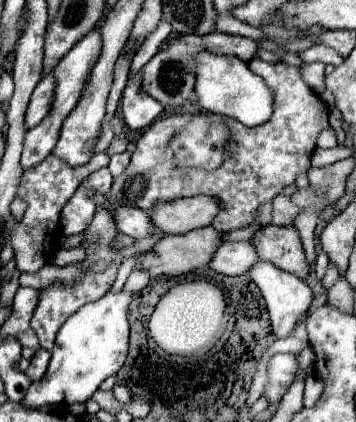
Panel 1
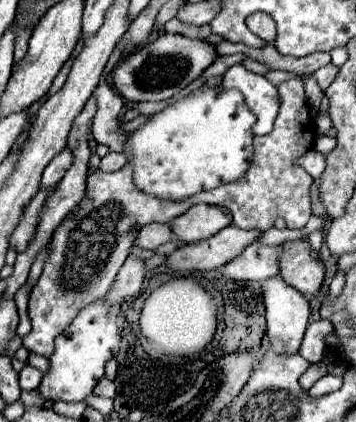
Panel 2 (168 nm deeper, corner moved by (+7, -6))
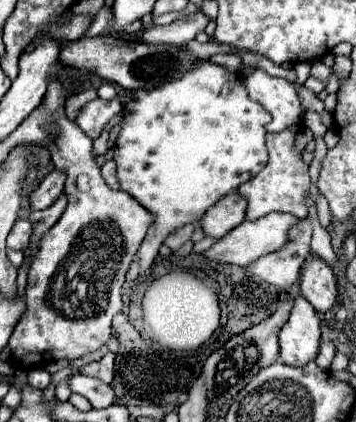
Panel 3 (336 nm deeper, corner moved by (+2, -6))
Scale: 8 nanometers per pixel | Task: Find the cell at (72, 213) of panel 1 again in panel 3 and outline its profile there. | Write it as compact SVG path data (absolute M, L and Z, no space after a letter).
M98 97L90 101L86 107L82 107L82 111L76 117L76 125L94 141L101 134L104 125L120 111L122 105L118 97L112 101L104 101Z

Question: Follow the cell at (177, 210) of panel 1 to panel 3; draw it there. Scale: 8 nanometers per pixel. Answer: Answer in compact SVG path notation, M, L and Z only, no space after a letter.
M234 191L232 195L226 195L224 199L220 199L214 207L210 207L206 211L206 215L202 217L202 229L206 235L210 237L224 237L228 231L232 231L236 225L240 225L244 221L246 215L246 199L244 195L240 195L238 191Z

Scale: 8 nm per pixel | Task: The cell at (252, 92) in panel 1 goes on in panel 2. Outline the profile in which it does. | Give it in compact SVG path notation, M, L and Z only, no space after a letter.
M233 65L221 77L221 89L237 89L243 93L245 105L257 117L253 135L265 135L273 129L273 121L279 109L277 87L265 77L247 71L243 65Z

